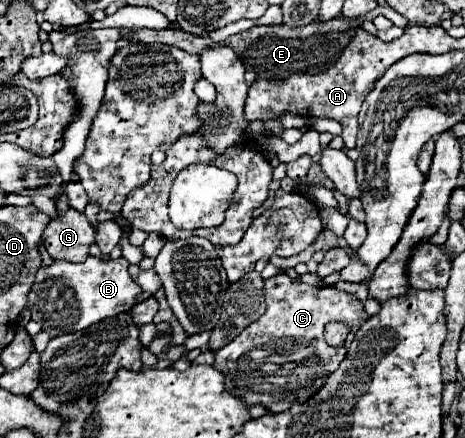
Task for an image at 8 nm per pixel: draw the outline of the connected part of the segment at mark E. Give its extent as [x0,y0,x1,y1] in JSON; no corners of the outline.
[225,17,361,81]

